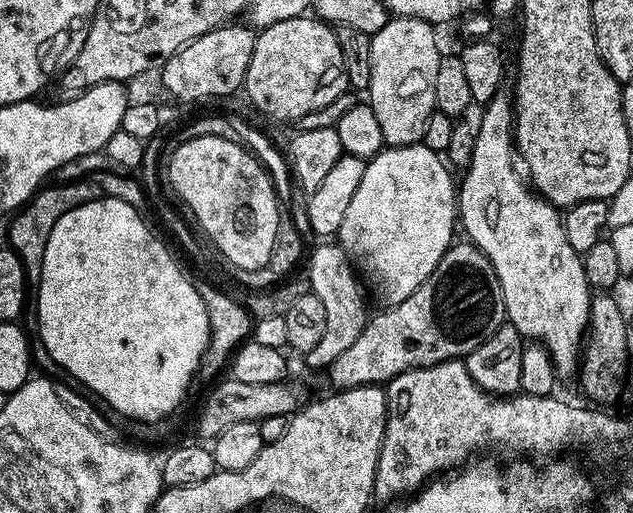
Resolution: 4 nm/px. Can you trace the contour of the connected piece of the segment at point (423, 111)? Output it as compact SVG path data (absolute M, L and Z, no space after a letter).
M392 16L381 27L381 31L371 34L371 70L369 83L365 90L373 115L377 115L377 124L381 126L381 135L388 146L417 145L422 142L425 123L429 115L436 112L435 88L437 87L437 67L441 60L439 45L435 42L436 30L427 21L412 17Z

